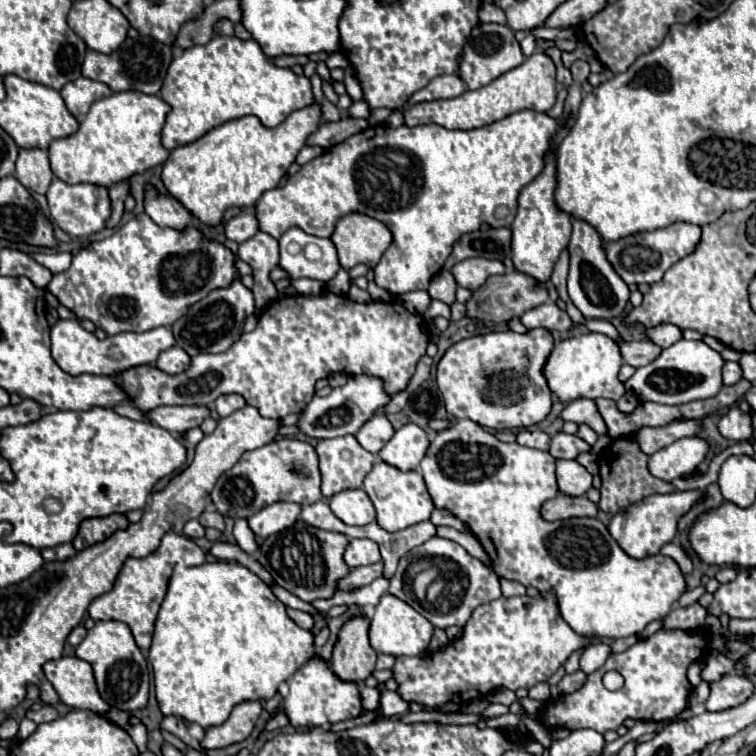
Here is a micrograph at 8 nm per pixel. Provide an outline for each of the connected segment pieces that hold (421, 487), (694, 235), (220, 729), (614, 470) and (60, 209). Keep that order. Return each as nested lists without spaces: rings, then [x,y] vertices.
[[[378,462],[368,476],[364,478],[364,492],[370,496],[374,508],[376,508],[376,522],[386,532],[398,532],[406,526],[418,524],[422,520],[430,520],[430,514],[434,510],[434,502],[426,490],[422,474],[416,470],[402,472],[394,470],[394,466],[386,466],[386,462]]]
[[[676,222],[668,228],[662,230],[654,230],[654,232],[638,232],[638,234],[630,234],[626,238],[620,238],[616,242],[606,242],[602,240],[602,248],[606,252],[606,260],[612,264],[612,268],[616,270],[616,274],[626,282],[626,284],[654,284],[658,280],[662,280],[664,272],[676,264],[680,258],[684,258],[686,254],[690,254],[690,250],[694,250],[694,246],[698,244],[702,230],[700,226],[694,224],[684,224],[684,222]]]
[[[248,700],[248,702],[240,702],[230,718],[220,724],[220,726],[210,726],[206,728],[206,736],[200,742],[204,750],[210,748],[226,748],[234,742],[242,742],[250,736],[250,732],[254,730],[254,724],[258,720],[262,712],[262,704],[258,700]]]
[[[620,436],[614,438],[602,452],[600,452],[600,478],[602,478],[602,498],[598,502],[598,508],[610,514],[616,514],[620,510],[624,510],[626,506],[640,502],[646,496],[652,494],[668,494],[668,492],[676,492],[676,488],[660,478],[654,478],[648,470],[648,454],[644,454],[636,442],[636,438],[630,436]]]
[[[58,178],[52,180],[48,192],[46,192],[46,200],[48,200],[48,208],[50,208],[50,216],[54,218],[54,222],[68,232],[70,236],[90,236],[96,234],[100,230],[106,228],[106,222],[110,218],[110,196],[108,196],[108,188],[104,186],[96,186],[96,184],[66,184]]]

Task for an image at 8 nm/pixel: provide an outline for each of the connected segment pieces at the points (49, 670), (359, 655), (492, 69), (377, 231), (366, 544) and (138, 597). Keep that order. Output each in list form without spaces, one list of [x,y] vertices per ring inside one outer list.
[[[62,656],[58,660],[48,660],[42,670],[64,704],[92,710],[96,714],[106,714],[110,710],[96,690],[92,666],[86,660],[76,656]]]
[[[354,616],[338,632],[332,652],[332,670],[342,680],[360,682],[374,672],[376,652],[368,642],[368,618]]]
[[[478,24],[466,38],[462,58],[460,58],[460,70],[458,76],[464,80],[466,88],[476,90],[486,84],[490,84],[500,74],[520,66],[524,62],[524,54],[520,50],[520,44],[514,38],[514,32],[508,26],[500,24]]]
[[[346,214],[334,224],[330,240],[338,250],[340,266],[350,270],[356,264],[376,264],[390,246],[392,234],[382,222],[366,214]]]
[[[350,538],[346,552],[344,552],[344,562],[354,568],[354,566],[368,566],[374,562],[380,562],[378,554],[378,544],[368,540],[368,538]]]
[[[166,532],[158,550],[144,558],[128,558],[118,572],[118,578],[114,582],[114,588],[98,598],[92,600],[88,606],[88,614],[92,620],[120,620],[128,624],[132,630],[132,636],[140,648],[150,648],[152,634],[154,634],[154,622],[156,614],[160,610],[162,598],[166,596],[166,586],[168,578],[172,574],[172,566],[178,560],[184,560],[186,566],[198,566],[204,562],[204,552],[186,536],[176,534],[176,532]]]

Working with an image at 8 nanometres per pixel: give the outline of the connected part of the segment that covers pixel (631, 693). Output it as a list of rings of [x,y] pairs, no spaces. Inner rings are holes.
[[[660,628],[646,640],[636,642],[622,654],[612,654],[602,668],[592,672],[586,684],[574,694],[560,696],[556,702],[548,704],[542,722],[548,728],[566,726],[568,730],[592,728],[596,732],[618,730],[626,718],[632,720],[654,720],[662,722],[678,716],[688,708],[688,698],[692,694],[692,684],[686,678],[686,668],[702,658],[710,648],[710,632],[708,630],[670,630]],[[608,670],[616,670],[624,676],[624,686],[620,690],[606,690],[602,684],[602,676]]]

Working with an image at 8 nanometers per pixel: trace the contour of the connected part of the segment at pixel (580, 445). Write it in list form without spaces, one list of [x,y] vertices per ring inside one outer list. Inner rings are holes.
[[[558,432],[556,436],[552,436],[550,440],[550,450],[548,450],[554,458],[566,458],[572,460],[576,458],[580,452],[592,452],[592,446],[588,442],[584,442],[582,438],[574,436],[574,434],[564,434]]]

